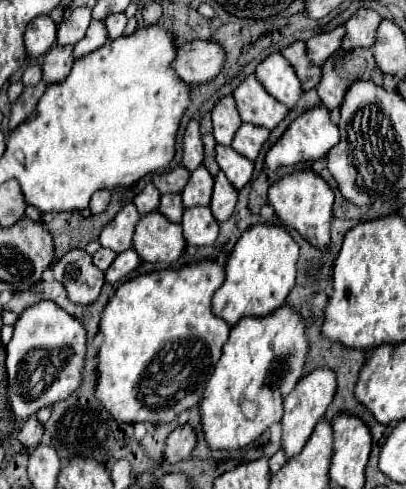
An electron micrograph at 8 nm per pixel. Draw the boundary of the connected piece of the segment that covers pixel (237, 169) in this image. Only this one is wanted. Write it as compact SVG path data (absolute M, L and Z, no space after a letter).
M215 146L215 160L219 164L219 168L225 172L227 180L233 184L233 188L241 190L253 174L253 162L249 162L247 158L239 156L231 146Z

